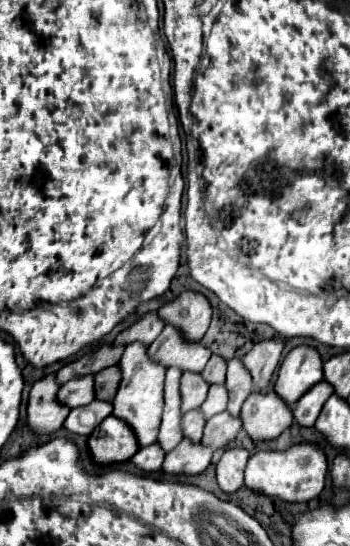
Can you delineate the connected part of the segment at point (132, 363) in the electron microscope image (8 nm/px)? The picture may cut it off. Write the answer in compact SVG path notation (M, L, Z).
M129 345L125 349L119 361L123 379L113 399L113 415L125 419L131 425L141 447L157 441L157 429L161 425L161 409L165 405L163 393L165 393L165 373L167 373L167 369L161 369L161 365L153 365L153 361L145 357L145 353L149 353L147 345Z

